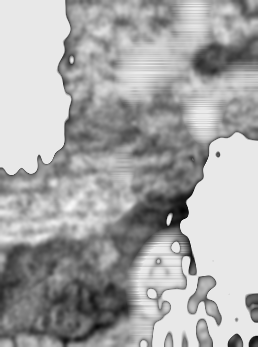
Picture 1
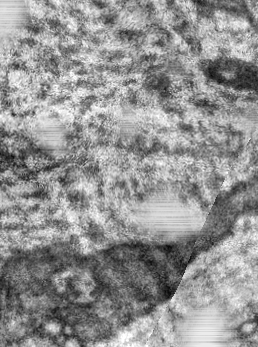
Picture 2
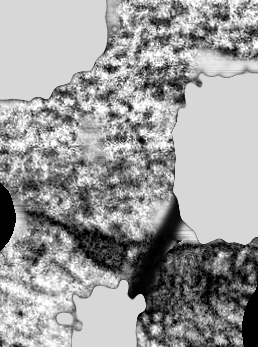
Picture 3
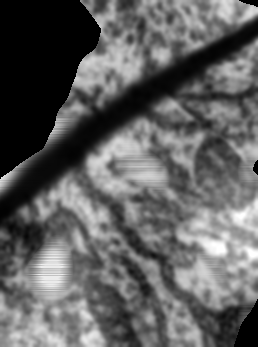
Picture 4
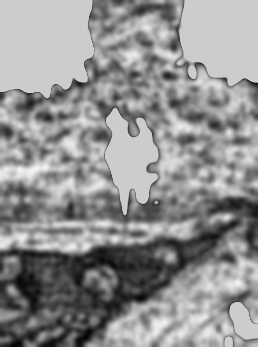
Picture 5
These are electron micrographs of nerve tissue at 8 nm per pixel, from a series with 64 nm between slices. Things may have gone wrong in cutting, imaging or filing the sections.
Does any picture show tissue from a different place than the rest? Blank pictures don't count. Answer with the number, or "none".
4

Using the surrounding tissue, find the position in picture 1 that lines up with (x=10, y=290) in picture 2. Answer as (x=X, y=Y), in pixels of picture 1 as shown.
(x=11, y=288)

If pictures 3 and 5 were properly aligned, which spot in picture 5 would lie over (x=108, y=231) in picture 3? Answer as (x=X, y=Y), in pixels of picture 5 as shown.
(x=197, y=222)

